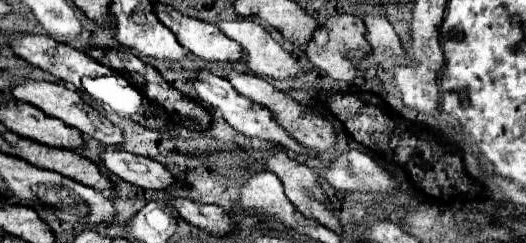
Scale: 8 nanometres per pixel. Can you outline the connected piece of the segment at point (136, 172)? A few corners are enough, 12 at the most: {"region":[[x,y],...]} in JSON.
{"region":[[105,148],[115,176],[145,190],[167,190],[175,176],[159,162]]}

